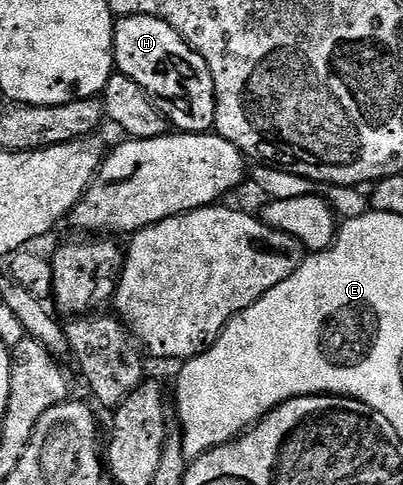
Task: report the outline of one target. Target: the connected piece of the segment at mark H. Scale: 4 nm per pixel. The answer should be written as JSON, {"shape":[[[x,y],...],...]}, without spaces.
{"shape":[[[125,16],[116,19],[115,22],[115,67],[118,71],[126,74],[129,78],[133,78],[133,82],[137,82],[137,86],[141,86],[141,90],[147,92],[147,97],[151,99],[159,107],[159,111],[167,117],[168,121],[178,131],[181,132],[205,132],[210,133],[215,127],[215,87],[213,86],[213,74],[209,70],[209,66],[205,66],[205,58],[201,58],[201,54],[193,51],[186,42],[181,38],[181,34],[177,34],[177,30],[173,30],[173,26],[169,26],[169,22],[165,22],[156,16]]]}

